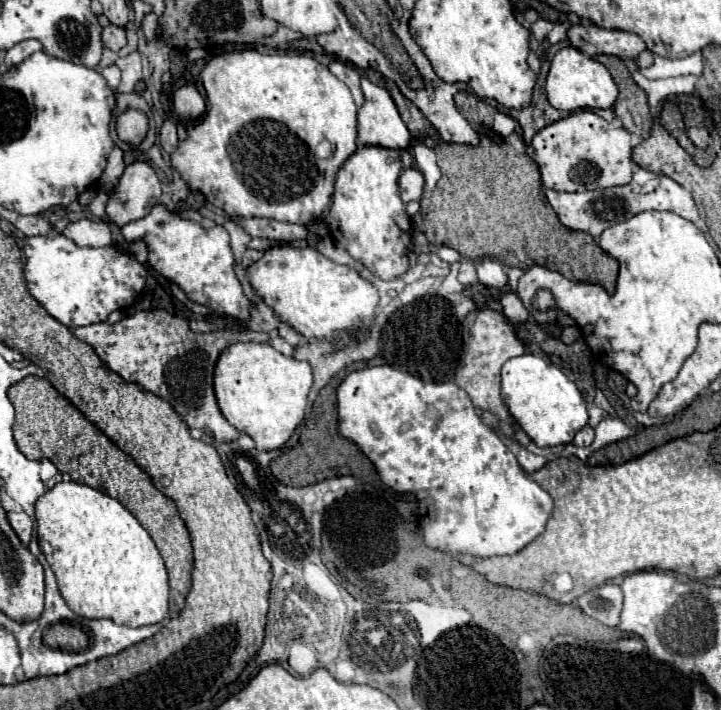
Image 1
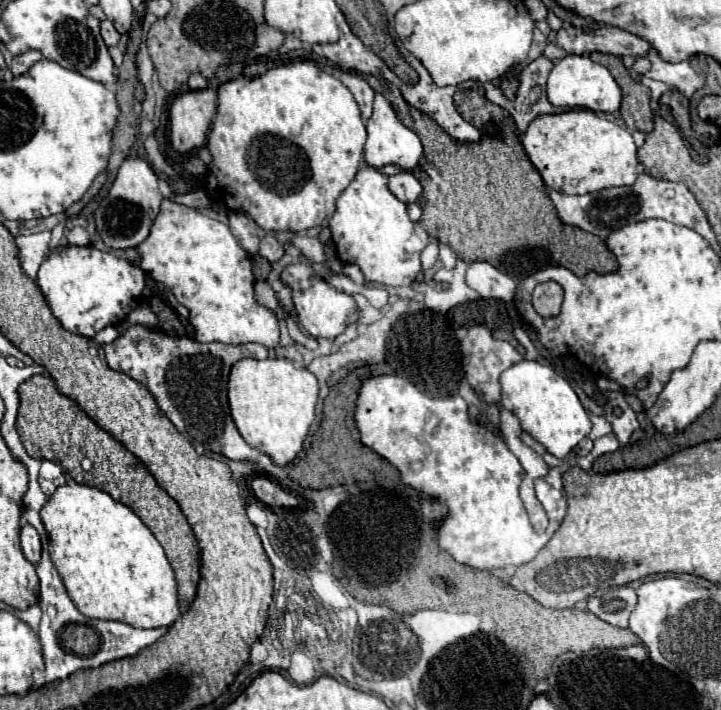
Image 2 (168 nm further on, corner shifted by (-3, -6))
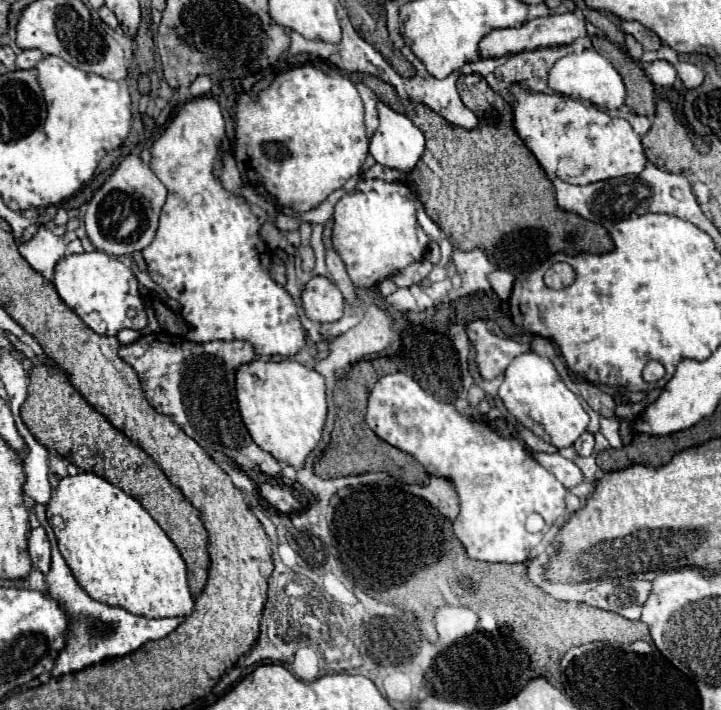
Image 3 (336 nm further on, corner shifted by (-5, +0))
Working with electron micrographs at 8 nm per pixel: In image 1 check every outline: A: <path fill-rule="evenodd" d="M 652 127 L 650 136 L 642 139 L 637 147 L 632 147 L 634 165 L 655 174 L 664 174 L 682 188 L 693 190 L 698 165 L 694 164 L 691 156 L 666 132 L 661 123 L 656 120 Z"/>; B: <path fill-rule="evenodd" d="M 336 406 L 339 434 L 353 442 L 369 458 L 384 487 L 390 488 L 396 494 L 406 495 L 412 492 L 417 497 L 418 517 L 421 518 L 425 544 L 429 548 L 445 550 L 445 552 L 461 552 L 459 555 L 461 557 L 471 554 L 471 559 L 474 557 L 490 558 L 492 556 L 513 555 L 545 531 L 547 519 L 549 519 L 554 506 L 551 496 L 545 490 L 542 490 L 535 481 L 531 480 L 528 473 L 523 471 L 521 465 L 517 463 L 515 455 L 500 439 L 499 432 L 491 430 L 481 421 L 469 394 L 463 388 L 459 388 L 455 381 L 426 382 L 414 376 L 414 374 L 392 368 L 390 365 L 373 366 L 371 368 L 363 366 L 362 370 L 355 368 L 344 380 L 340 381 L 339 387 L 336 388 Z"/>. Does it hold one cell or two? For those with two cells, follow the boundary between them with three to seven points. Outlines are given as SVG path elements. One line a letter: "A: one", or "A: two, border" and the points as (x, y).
A: one
B: one

